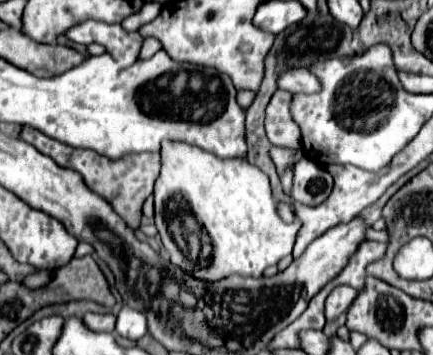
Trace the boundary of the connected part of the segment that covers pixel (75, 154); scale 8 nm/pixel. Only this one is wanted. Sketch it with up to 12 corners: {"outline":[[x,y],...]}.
{"outline":[[23,127],[21,139],[75,169],[133,229],[161,155],[107,159]]}

